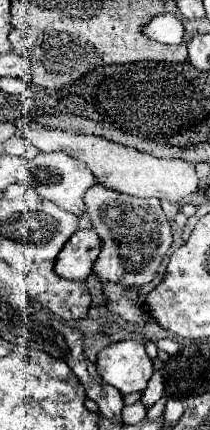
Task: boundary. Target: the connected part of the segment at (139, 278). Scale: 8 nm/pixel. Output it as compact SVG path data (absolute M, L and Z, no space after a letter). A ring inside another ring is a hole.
M97 183L87 191L85 203L87 215L103 239L101 255L93 263L93 273L99 277L99 281L119 283L123 287L143 287L151 283L157 275L161 259L173 245L171 223L165 217L159 199L135 199L131 195L103 189L103 185Z

